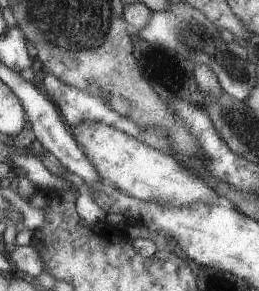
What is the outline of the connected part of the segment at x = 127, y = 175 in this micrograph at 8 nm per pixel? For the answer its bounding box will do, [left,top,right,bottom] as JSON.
[69,120,220,207]

